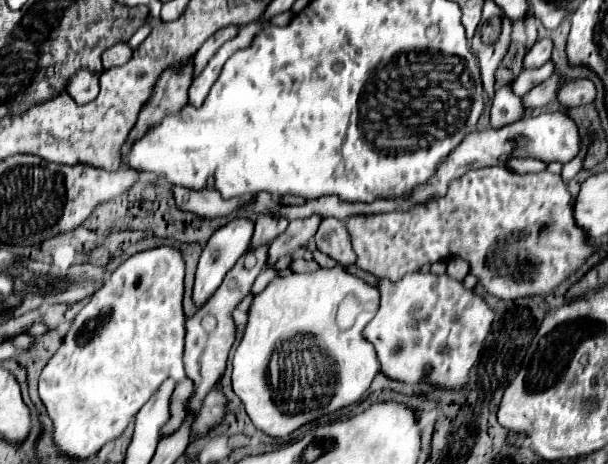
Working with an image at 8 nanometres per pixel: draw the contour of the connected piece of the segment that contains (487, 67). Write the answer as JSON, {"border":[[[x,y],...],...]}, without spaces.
{"border":[[[507,17],[501,21],[501,35],[499,35],[499,39],[493,43],[493,45],[481,45],[481,43],[477,43],[477,45],[473,45],[477,51],[479,51],[479,65],[481,65],[481,79],[483,79],[483,87],[485,87],[485,93],[487,93],[487,99],[493,99],[493,93],[495,93],[495,89],[493,89],[493,83],[495,83],[495,71],[497,71],[497,67],[499,67],[499,63],[503,61],[503,57],[505,57],[505,53],[507,53],[507,49],[509,49],[509,43],[511,43],[511,39],[509,39],[509,35],[511,35],[511,21],[507,21]]]}

